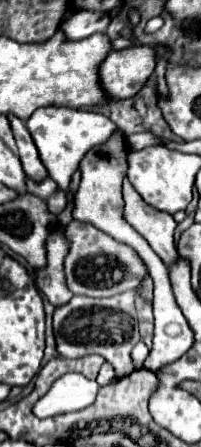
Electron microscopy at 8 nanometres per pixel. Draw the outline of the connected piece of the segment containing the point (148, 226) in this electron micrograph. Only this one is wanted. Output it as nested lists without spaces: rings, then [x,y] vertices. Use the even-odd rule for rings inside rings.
[[[128,180],[124,182],[124,218],[166,262],[166,266],[170,266],[176,260],[174,218],[166,212],[158,212],[156,208],[148,206]]]

